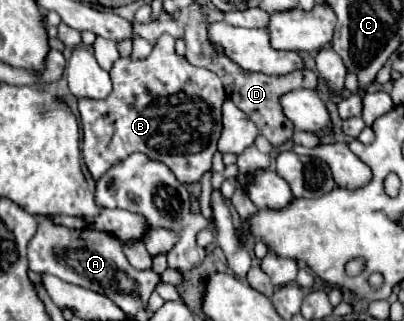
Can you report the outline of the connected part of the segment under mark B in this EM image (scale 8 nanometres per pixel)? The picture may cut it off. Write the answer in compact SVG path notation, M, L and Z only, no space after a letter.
M162 34L148 58L118 58L110 70L114 84L112 94L106 100L78 100L84 130L82 156L96 182L100 180L100 174L108 172L112 166L116 166L116 162L128 158L128 154L134 152L142 152L152 160L164 162L180 182L198 182L206 172L212 170L212 158L216 154L216 144L220 138L220 118L222 104L226 102L226 92L214 72L192 66L184 56L178 56L174 42L176 38L172 38L170 34Z

